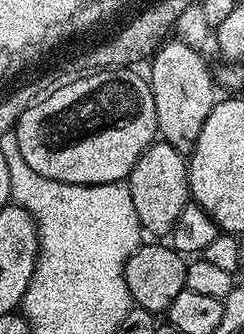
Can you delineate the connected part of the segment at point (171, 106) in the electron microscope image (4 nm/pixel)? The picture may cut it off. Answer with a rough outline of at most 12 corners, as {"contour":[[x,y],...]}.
{"contour":[[169,39],[147,80],[160,140],[193,152],[219,100],[211,65]]}

